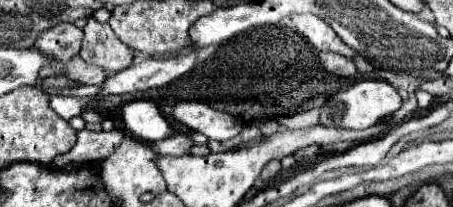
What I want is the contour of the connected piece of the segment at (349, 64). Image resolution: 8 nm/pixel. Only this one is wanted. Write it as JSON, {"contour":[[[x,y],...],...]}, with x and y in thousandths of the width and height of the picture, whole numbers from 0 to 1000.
{"contour":[[[706,251],[706,300],[711,319],[742,357],[742,367],[781,367],[786,357],[786,319],[773,280],[759,280],[759,271],[746,271],[746,261],[733,261],[733,251]]]}

